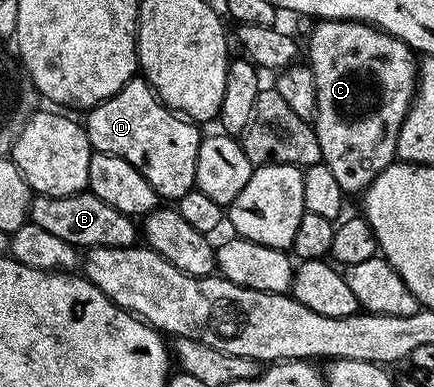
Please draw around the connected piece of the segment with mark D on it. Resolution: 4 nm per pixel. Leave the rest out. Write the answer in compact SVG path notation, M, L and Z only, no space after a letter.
M130 79L116 95L90 108L86 115L87 140L92 148L129 161L164 200L177 201L194 188L200 128L166 107L146 79Z

